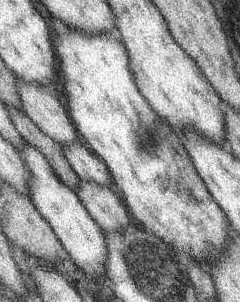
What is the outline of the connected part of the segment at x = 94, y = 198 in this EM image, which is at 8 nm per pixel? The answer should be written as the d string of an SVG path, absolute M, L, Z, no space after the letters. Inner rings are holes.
M80 180L75 192L103 232L115 232L131 227L127 207L109 186Z

